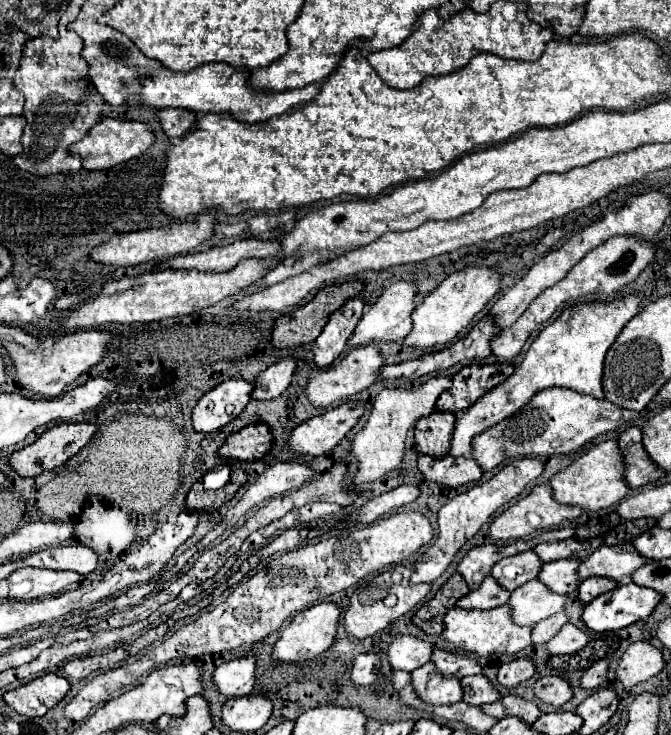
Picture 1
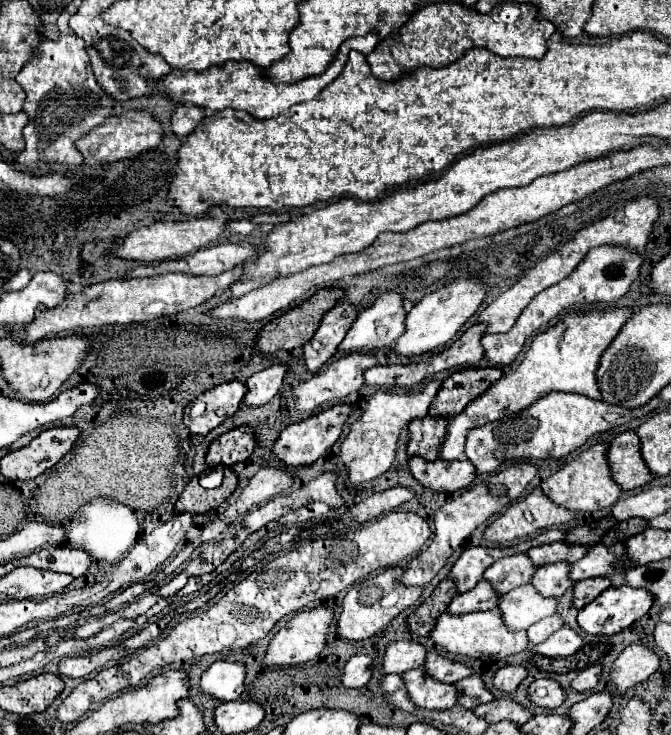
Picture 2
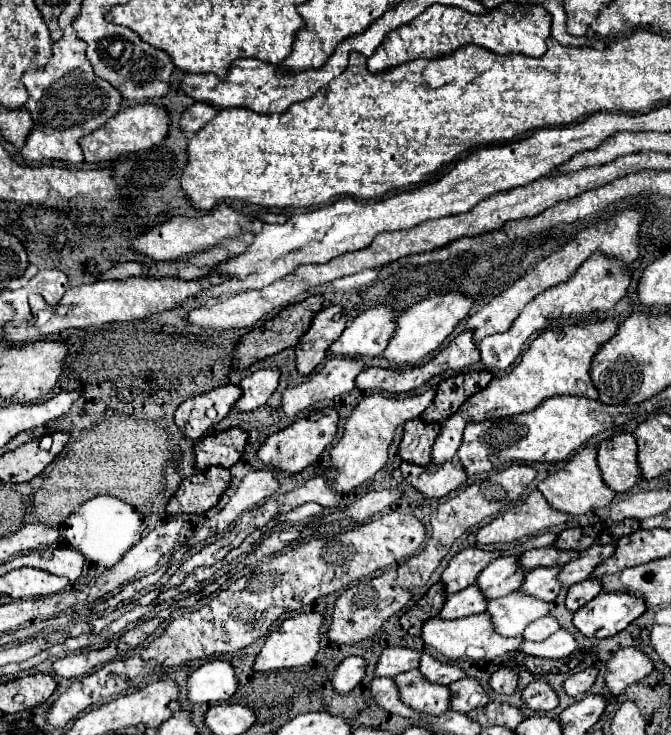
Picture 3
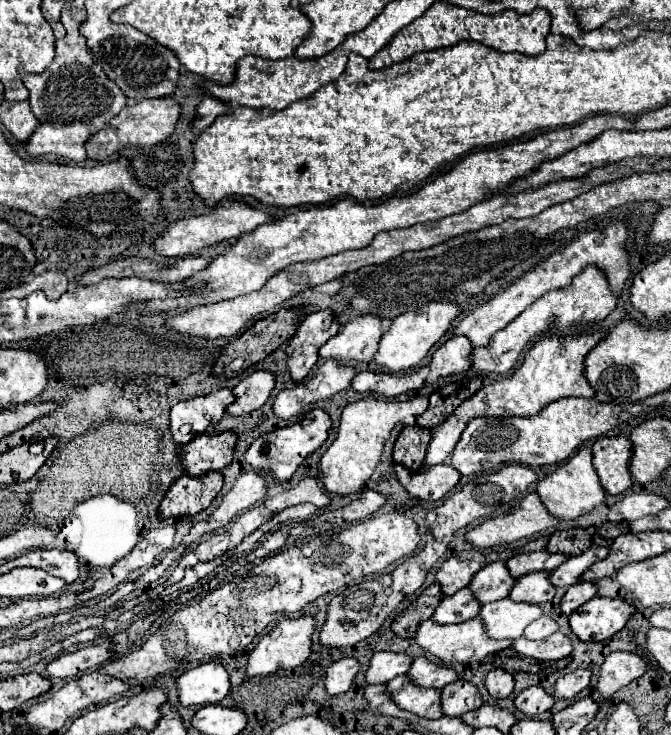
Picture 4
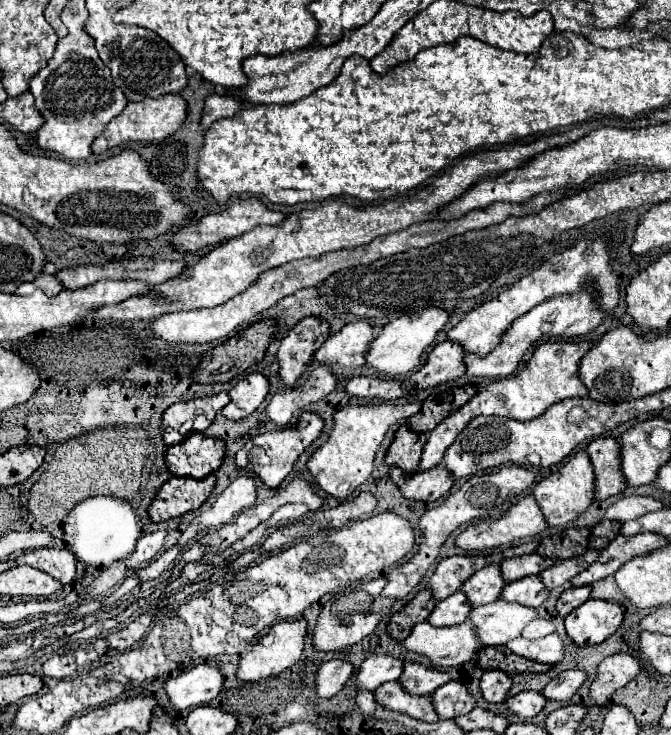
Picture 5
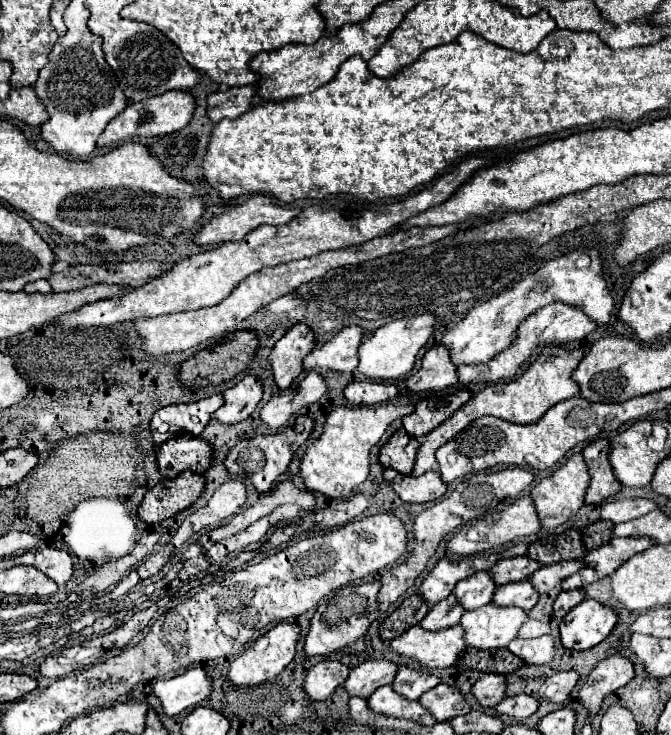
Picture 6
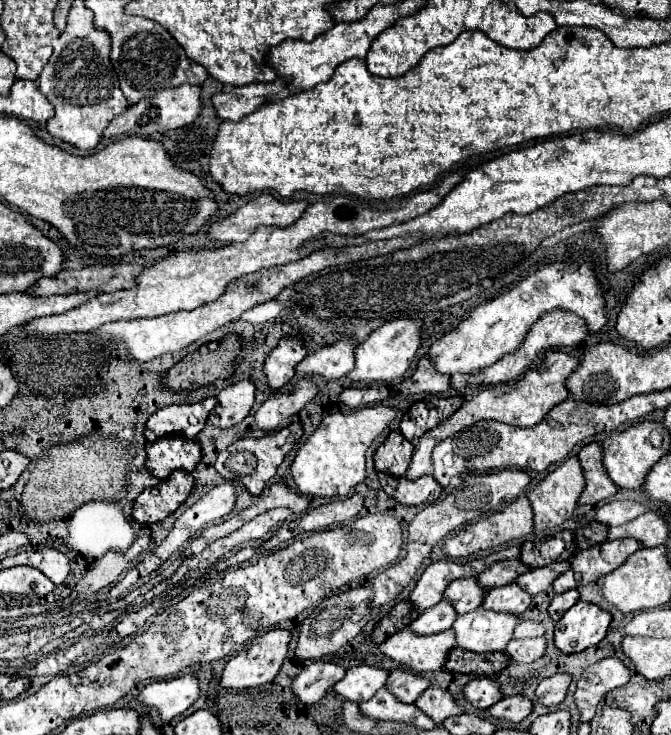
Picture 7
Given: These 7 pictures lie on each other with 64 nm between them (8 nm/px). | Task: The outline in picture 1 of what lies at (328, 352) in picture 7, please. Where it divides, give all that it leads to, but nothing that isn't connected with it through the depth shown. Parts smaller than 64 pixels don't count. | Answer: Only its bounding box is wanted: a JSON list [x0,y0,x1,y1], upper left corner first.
[348,282,416,346]

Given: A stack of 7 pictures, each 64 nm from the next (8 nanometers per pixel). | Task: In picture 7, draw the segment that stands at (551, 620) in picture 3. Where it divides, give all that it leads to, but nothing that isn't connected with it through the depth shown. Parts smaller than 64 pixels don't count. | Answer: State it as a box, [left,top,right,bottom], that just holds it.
[514,620,544,638]

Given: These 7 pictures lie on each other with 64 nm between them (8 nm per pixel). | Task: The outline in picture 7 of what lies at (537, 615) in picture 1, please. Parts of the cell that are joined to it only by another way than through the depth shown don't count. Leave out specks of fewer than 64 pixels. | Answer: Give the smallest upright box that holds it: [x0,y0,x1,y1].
[454,608,520,652]

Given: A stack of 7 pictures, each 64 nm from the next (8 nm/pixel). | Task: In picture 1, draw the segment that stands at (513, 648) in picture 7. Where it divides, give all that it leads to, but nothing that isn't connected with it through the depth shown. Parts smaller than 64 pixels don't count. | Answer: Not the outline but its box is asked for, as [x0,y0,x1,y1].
[546,624,588,654]

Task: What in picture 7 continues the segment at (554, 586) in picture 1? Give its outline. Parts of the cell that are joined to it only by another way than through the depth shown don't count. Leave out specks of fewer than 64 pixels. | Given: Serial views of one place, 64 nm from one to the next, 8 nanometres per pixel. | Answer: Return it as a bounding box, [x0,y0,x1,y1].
[484,582,532,614]

